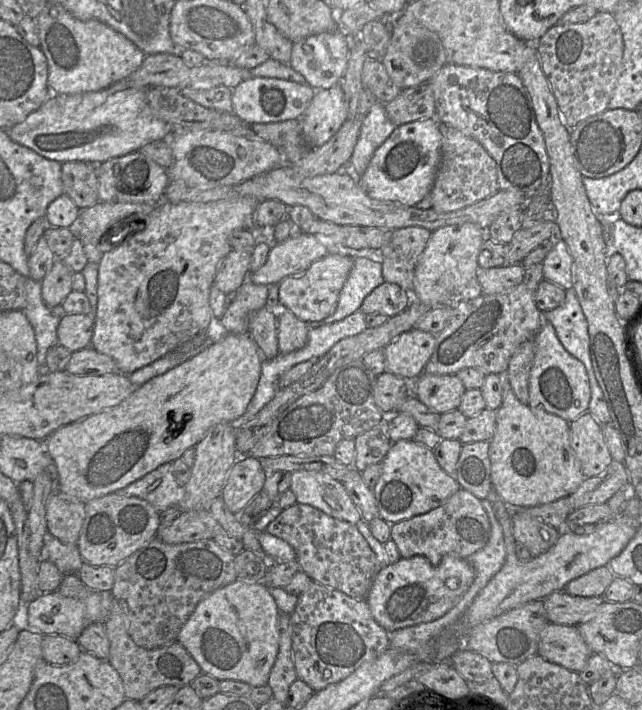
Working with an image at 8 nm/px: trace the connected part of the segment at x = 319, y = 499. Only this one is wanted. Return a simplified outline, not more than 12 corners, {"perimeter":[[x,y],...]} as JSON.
{"perimeter":[[317,471],[291,473],[299,504],[357,524],[362,515],[343,484]]}

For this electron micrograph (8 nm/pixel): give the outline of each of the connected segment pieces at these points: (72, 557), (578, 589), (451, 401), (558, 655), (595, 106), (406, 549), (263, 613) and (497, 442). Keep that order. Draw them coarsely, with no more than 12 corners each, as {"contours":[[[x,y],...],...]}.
{"contours":[[[48,531],[41,558],[62,575],[78,574],[84,563],[76,544]],[[608,566],[570,581],[564,591],[604,597],[615,575]],[[422,373],[411,393],[443,414],[459,407],[465,386],[456,374]],[[548,623],[537,654],[579,673],[592,651],[578,626]],[[614,14],[535,44],[568,128],[608,110],[623,71]],[[463,488],[441,506],[391,524],[401,558],[466,559],[491,525]],[[263,581],[200,601],[177,637],[204,674],[268,684],[279,609]],[[508,370],[489,441],[509,507],[570,496],[586,478],[570,423],[521,403]]]}

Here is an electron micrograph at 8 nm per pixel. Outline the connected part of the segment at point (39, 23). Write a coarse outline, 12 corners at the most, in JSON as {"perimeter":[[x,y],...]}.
{"perimeter":[[49,1],[35,18],[48,87],[96,92],[143,63],[133,42]]}

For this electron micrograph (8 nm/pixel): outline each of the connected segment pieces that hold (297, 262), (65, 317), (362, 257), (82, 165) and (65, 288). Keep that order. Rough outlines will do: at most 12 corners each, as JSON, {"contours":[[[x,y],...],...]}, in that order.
{"contours":[[[312,234],[271,245],[265,264],[249,272],[256,284],[300,275],[330,251]],[[63,314],[58,344],[71,353],[91,343],[92,314]],[[373,252],[355,254],[335,312],[309,328],[338,322],[360,310],[385,282]],[[61,163],[64,193],[80,210],[99,201],[95,165]],[[56,258],[41,281],[41,296],[59,308],[72,291],[73,271]]]}

